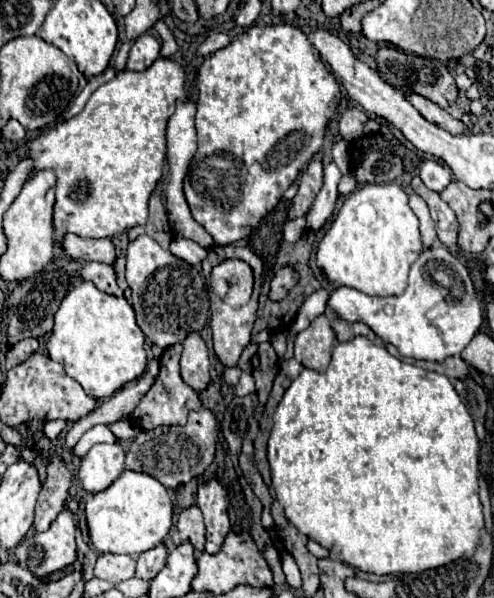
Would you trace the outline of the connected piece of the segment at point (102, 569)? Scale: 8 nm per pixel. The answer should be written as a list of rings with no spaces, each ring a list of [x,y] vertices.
[[[100,555],[96,561],[96,577],[106,581],[124,581],[134,577],[136,561],[130,555]]]

